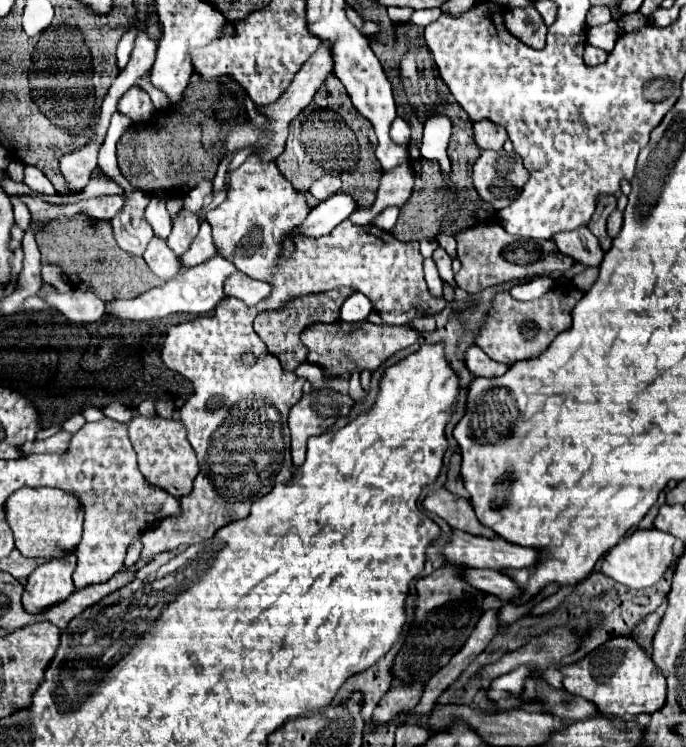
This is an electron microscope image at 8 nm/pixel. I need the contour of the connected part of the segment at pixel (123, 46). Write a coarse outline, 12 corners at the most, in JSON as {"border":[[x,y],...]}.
{"border":[[132,28],[122,36],[118,44],[118,70],[122,72],[134,42]]}

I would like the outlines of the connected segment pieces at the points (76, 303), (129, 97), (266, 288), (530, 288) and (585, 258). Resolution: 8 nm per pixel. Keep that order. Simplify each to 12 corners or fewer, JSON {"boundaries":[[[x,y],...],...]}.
{"boundaries":[[[50,292],[44,300],[72,322],[96,322],[94,292]],[[138,86],[118,102],[118,110],[134,122],[156,114],[148,92]],[[234,272],[224,294],[252,306],[270,296],[272,286]],[[550,276],[518,284],[510,290],[516,300],[536,300],[556,282]],[[588,228],[556,234],[562,254],[598,268],[604,256]]]}

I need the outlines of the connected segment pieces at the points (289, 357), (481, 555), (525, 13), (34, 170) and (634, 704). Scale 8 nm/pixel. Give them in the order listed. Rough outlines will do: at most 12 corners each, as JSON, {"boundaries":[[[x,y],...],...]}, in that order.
{"boundaries":[[[352,290],[294,300],[260,312],[254,330],[284,370],[306,360],[300,334],[338,320]],[[454,530],[446,562],[504,572],[530,568],[540,550]],[[536,8],[506,10],[506,28],[530,48],[544,48],[546,24]],[[24,166],[23,182],[35,192],[57,194],[48,178],[35,166]],[[632,638],[562,666],[564,688],[628,720],[660,710],[666,678]]]}

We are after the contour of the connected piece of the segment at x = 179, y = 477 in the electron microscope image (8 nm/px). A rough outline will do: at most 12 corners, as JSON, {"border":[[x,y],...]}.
{"border":[[138,416],[128,434],[148,482],[186,496],[198,460],[178,418]]}

